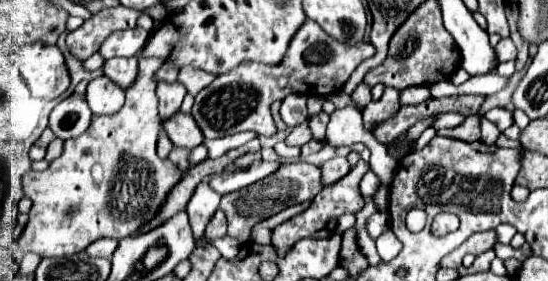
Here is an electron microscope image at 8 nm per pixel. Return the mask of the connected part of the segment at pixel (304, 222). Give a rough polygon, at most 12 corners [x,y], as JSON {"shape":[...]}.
{"shape":[[363,159],[271,233],[283,255],[303,237],[329,237],[343,213],[363,207]]}

